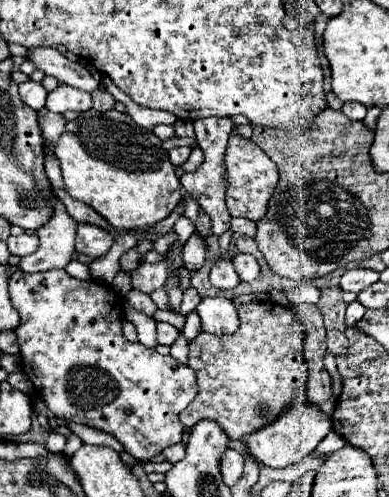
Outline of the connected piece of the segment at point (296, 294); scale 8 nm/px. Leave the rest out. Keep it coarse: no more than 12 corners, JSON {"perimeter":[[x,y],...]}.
{"perimeter":[[311,284],[285,290],[291,304],[315,304],[319,290]]}

